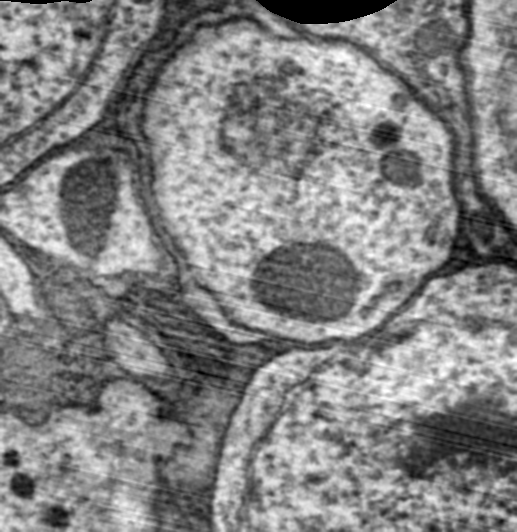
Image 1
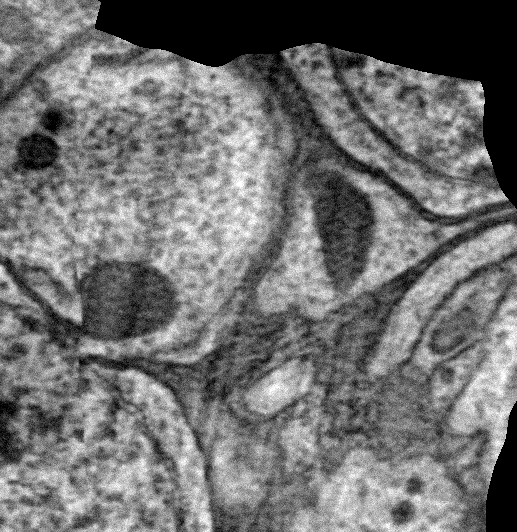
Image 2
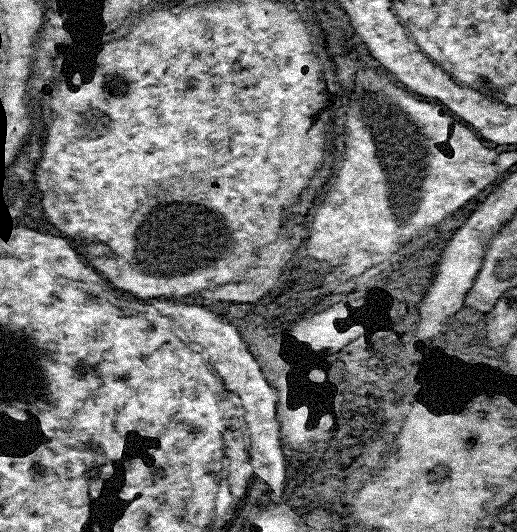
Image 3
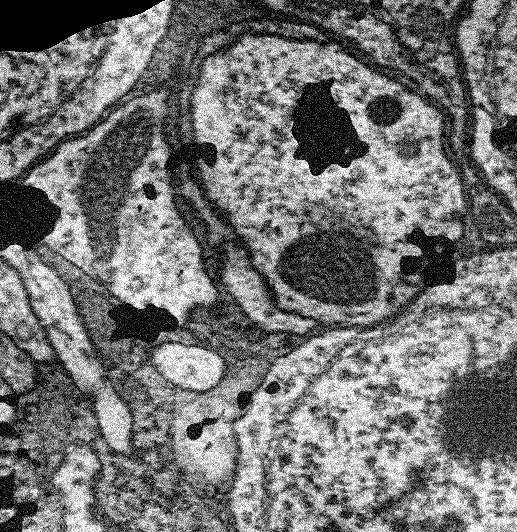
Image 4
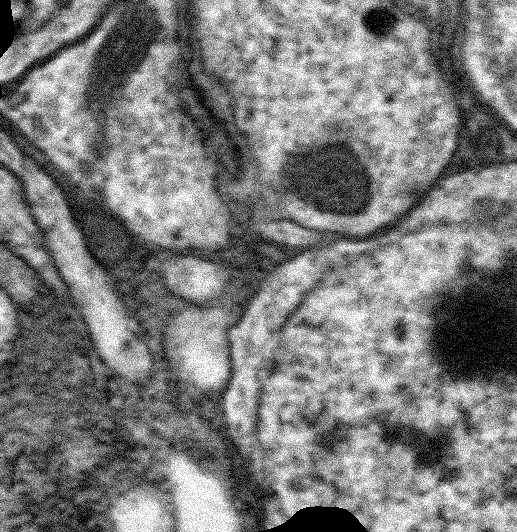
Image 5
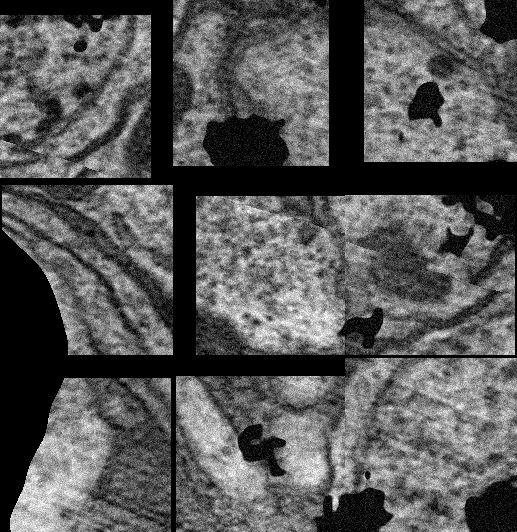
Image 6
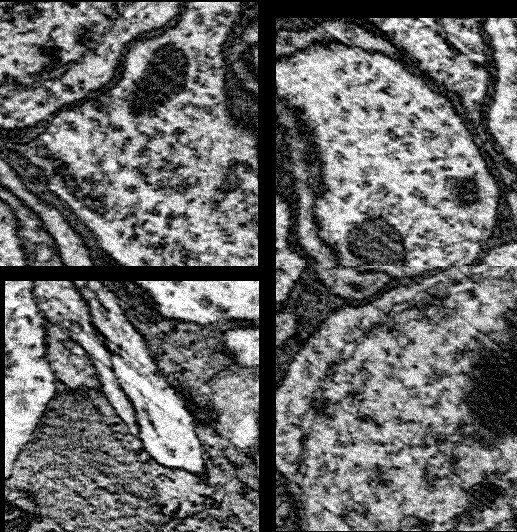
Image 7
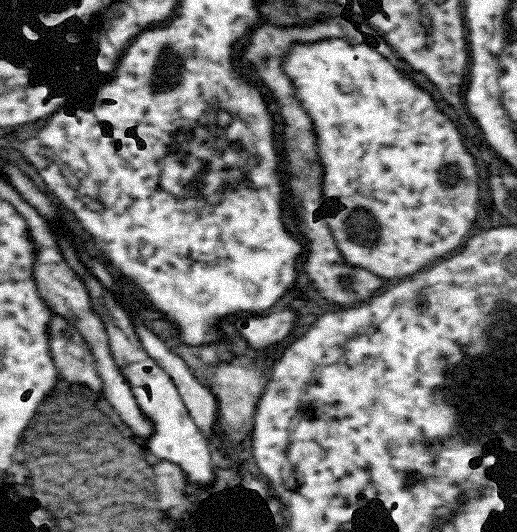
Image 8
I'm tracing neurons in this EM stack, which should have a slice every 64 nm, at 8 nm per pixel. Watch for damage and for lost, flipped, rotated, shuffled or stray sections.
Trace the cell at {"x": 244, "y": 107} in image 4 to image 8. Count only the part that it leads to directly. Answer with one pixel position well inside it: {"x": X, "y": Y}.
{"x": 399, "y": 190}

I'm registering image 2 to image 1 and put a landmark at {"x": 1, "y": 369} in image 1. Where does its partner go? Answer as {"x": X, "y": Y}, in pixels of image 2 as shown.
{"x": 427, "y": 396}

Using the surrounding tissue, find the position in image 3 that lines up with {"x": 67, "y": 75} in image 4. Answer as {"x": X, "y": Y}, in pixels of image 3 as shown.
{"x": 434, "y": 39}

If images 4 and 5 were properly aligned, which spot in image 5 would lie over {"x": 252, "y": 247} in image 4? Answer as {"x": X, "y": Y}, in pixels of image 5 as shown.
{"x": 247, "y": 156}

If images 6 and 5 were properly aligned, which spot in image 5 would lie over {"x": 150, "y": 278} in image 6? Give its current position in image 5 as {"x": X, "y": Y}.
{"x": 66, "y": 181}

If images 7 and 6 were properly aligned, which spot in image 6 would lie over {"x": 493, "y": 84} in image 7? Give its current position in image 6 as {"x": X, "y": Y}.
{"x": 514, "y": 59}

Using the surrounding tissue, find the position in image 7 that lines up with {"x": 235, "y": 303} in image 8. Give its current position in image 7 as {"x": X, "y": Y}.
{"x": 239, "y": 318}

